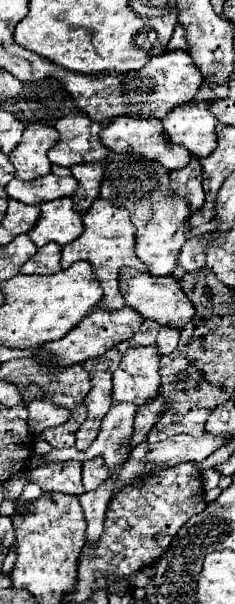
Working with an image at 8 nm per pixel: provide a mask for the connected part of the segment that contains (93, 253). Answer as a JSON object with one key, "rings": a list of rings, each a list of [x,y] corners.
{"rings":[[[95,198],[93,206],[83,214],[83,234],[75,240],[63,246],[61,254],[61,266],[69,268],[77,260],[87,260],[93,262],[95,274],[99,282],[103,284],[103,294],[105,300],[99,302],[103,310],[119,310],[125,306],[123,296],[119,294],[119,270],[121,268],[137,268],[145,272],[145,264],[135,256],[133,242],[135,242],[135,230],[129,220],[129,212],[121,210],[119,206],[111,206],[107,198]]]}

